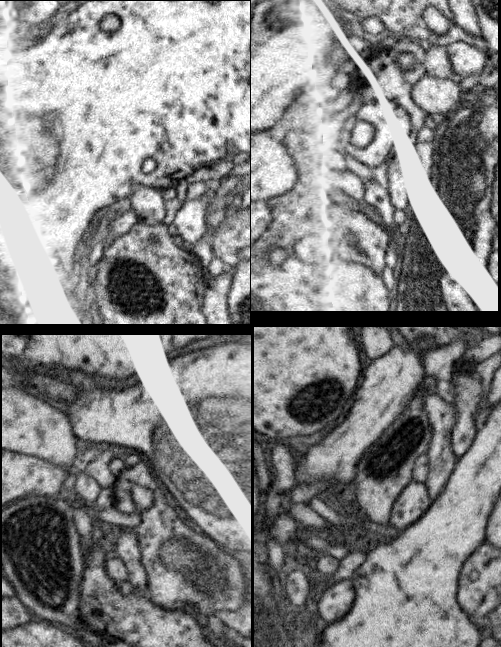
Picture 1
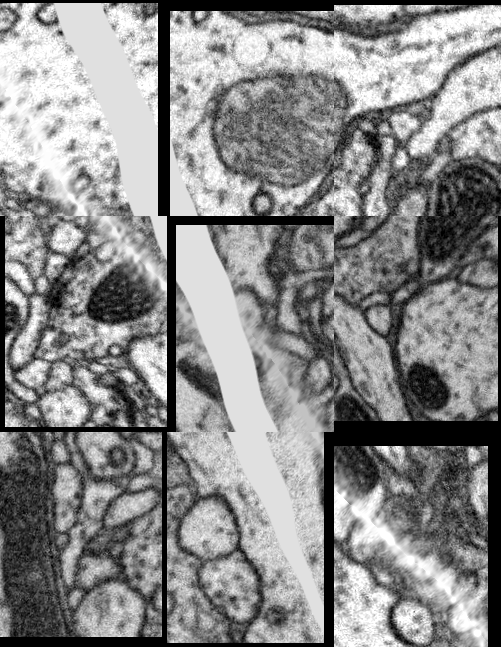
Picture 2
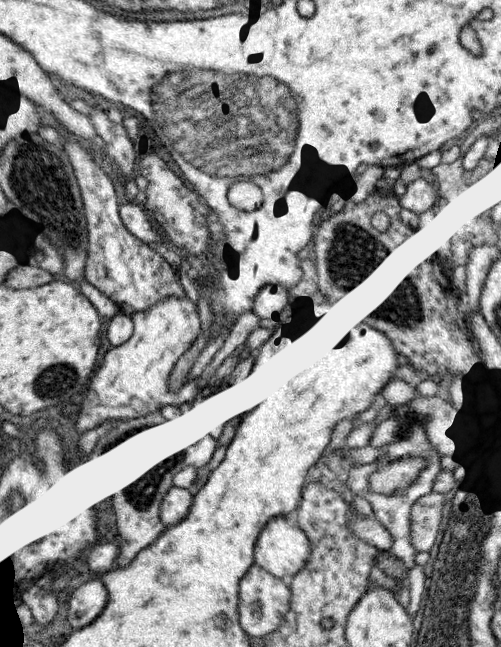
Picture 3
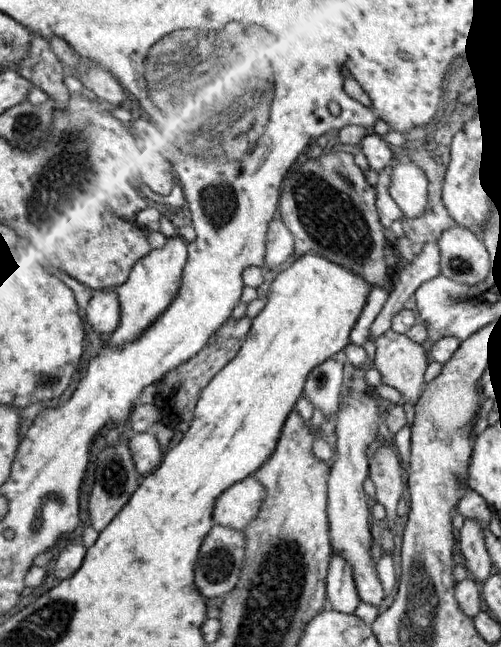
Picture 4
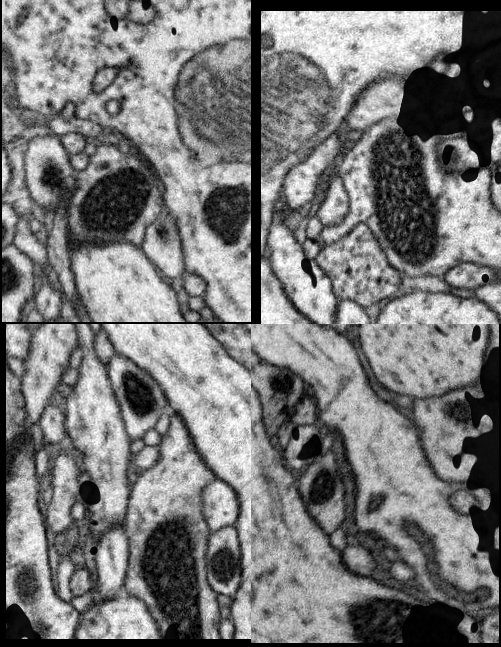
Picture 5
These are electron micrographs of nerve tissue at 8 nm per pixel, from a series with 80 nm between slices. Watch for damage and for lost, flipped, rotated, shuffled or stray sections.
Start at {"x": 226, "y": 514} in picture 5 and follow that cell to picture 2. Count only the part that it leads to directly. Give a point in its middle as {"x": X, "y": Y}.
{"x": 207, "y": 529}

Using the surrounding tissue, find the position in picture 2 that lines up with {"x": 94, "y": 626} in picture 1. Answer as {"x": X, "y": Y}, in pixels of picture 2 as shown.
{"x": 401, "y": 277}

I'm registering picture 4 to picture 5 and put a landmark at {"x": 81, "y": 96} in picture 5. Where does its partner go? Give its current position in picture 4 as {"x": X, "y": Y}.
{"x": 364, "y": 92}

